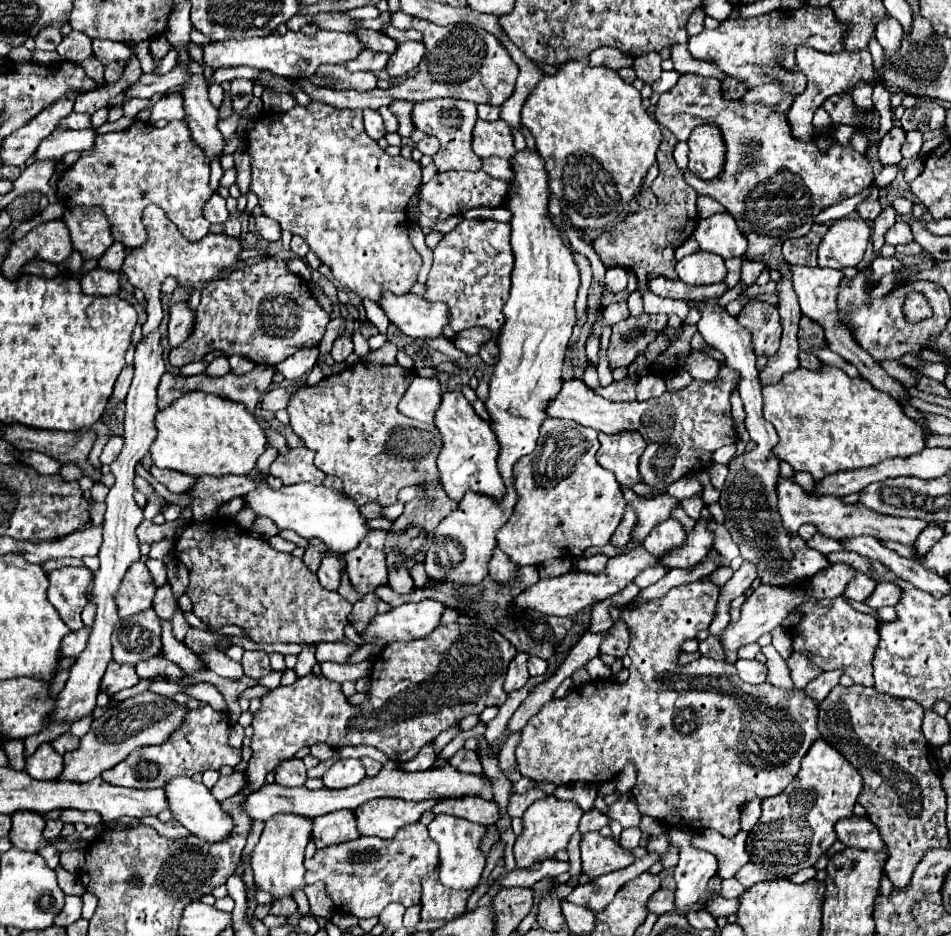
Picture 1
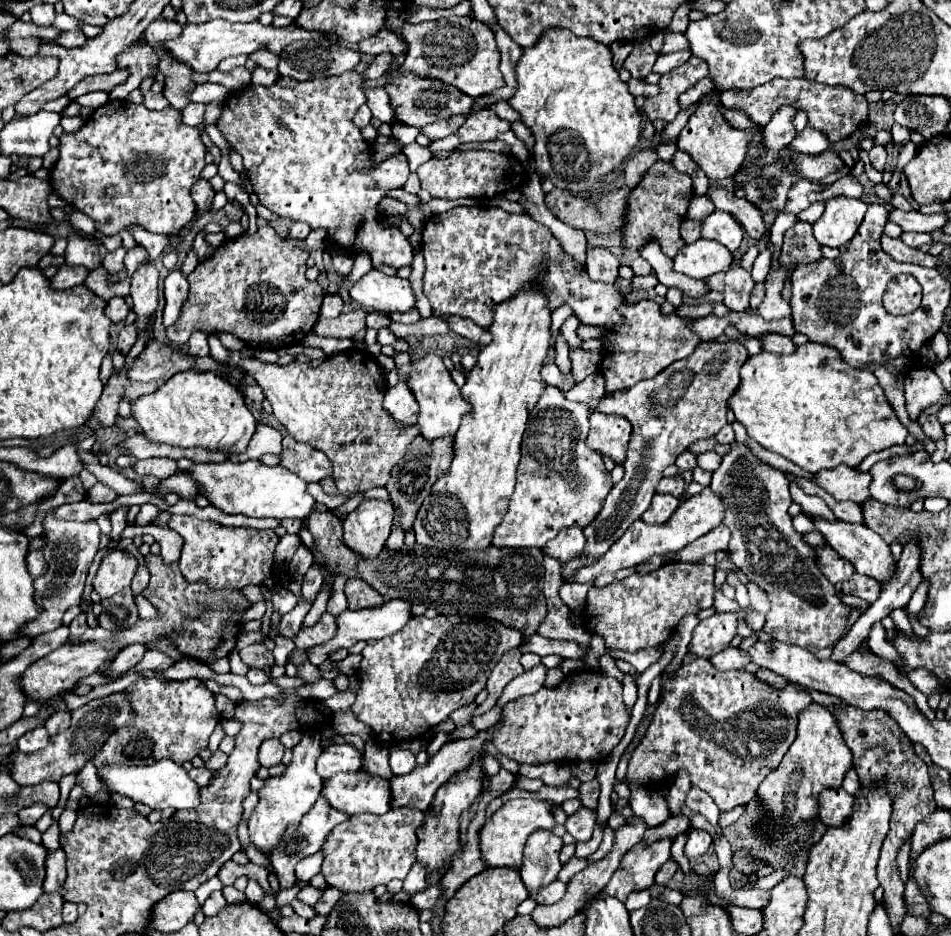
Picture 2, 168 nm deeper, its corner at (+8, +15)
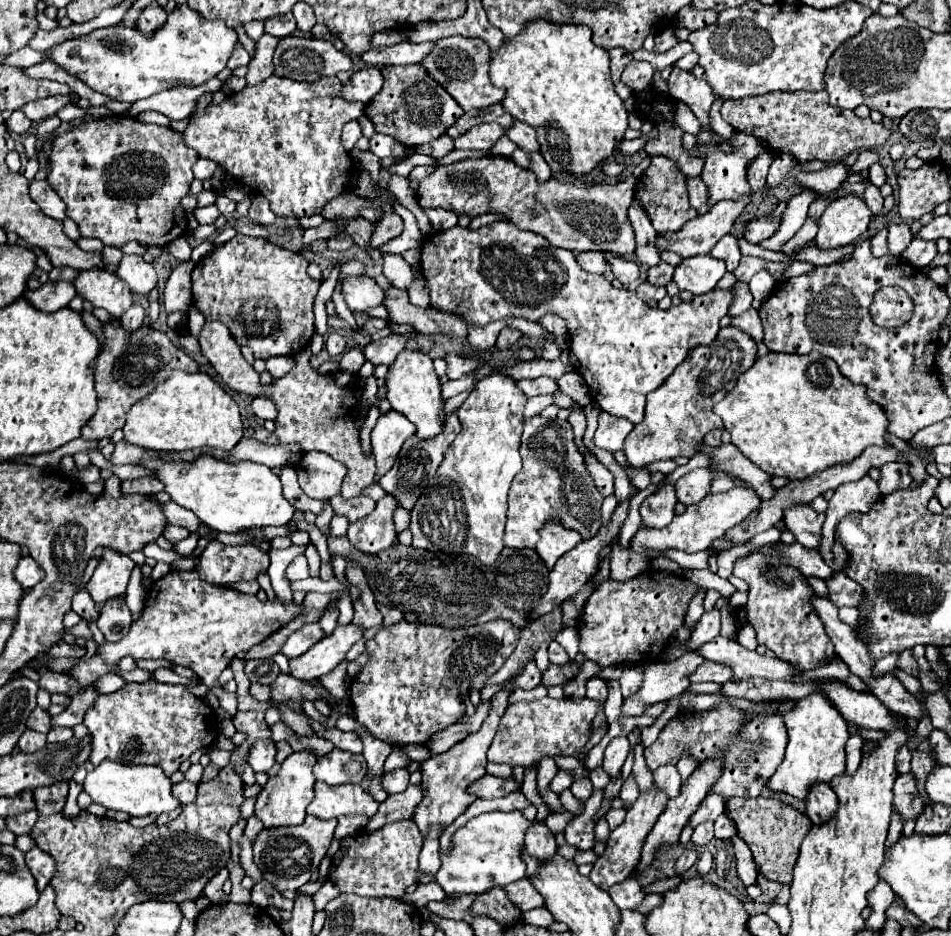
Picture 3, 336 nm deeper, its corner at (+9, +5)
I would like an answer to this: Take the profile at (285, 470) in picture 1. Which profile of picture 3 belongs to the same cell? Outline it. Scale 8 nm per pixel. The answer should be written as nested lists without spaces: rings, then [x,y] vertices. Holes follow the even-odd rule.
[[[306,452],[294,466],[298,472],[300,488],[316,500],[326,500],[340,494],[342,480],[346,476],[346,466],[328,454]]]

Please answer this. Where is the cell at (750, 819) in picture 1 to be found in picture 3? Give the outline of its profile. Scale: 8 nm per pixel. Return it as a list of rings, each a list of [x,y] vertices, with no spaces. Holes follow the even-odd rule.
[[[722,814],[714,824],[716,824],[714,832],[716,832],[718,840],[730,840],[736,834],[736,826],[734,826],[734,822],[726,814]]]

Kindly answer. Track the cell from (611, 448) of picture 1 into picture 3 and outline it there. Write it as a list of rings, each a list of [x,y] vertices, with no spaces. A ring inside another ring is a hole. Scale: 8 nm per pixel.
[[[600,412],[598,416],[598,430],[594,434],[594,444],[598,448],[604,448],[608,452],[622,450],[624,438],[632,432],[634,424],[626,418],[618,418],[606,412]]]

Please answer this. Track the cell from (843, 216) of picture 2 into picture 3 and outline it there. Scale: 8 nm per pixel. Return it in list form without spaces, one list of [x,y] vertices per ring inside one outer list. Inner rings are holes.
[[[846,194],[834,198],[820,216],[820,228],[816,234],[816,244],[820,250],[842,248],[860,240],[868,230],[872,220],[872,210],[856,194]]]

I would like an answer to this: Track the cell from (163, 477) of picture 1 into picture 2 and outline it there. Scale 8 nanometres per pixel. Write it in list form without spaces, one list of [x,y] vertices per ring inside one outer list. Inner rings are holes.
[[[147,458],[147,460],[139,460],[135,464],[135,472],[139,476],[145,476],[145,474],[151,474],[159,480],[175,474],[179,468],[177,468],[177,460],[171,460],[171,458]]]

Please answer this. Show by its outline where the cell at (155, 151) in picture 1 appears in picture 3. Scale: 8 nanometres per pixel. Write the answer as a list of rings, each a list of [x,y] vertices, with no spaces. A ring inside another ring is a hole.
[[[114,116],[84,122],[52,140],[52,172],[48,184],[64,200],[66,216],[78,224],[82,238],[98,238],[102,244],[116,248],[128,240],[162,248],[174,238],[186,234],[186,212],[180,208],[180,200],[190,190],[190,182],[194,180],[192,166],[196,160],[198,154],[184,144],[182,134],[176,130],[144,124],[130,116]]]

